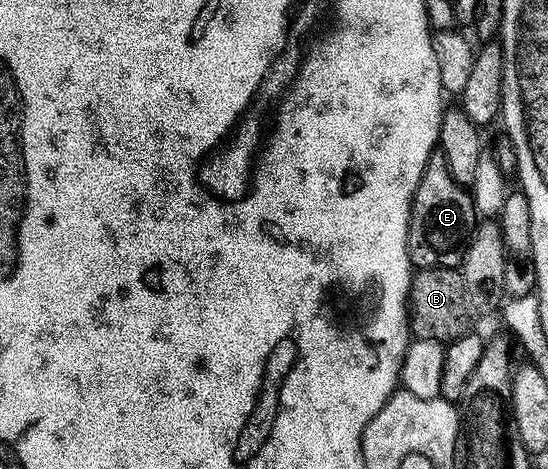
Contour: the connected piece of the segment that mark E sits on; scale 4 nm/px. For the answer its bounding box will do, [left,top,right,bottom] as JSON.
[405,150,479,269]

